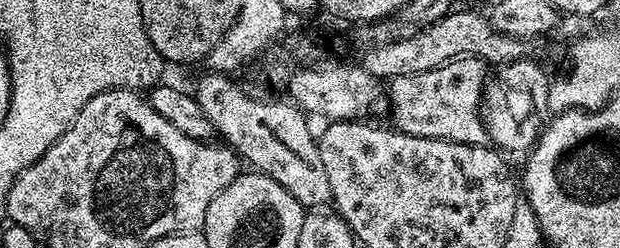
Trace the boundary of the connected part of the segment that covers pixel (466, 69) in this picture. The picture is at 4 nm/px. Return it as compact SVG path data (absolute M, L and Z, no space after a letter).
M461 56L457 60L448 60L435 70L427 70L414 76L394 76L387 84L387 100L393 103L392 127L399 132L412 136L431 136L434 140L454 140L456 144L490 143L486 117L483 115L483 93L487 83L487 65L484 60L474 56Z

